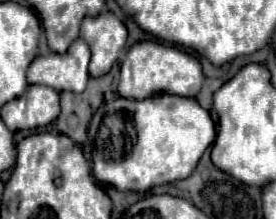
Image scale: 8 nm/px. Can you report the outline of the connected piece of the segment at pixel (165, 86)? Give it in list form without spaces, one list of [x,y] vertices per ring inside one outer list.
[[[144,40],[144,42],[136,42],[128,50],[128,54],[122,62],[118,94],[124,98],[134,98],[134,100],[142,100],[142,98],[158,94],[158,92],[194,98],[200,92],[202,80],[204,80],[204,74],[202,74],[202,64],[198,62],[198,58],[194,58],[192,54],[188,54],[180,48]]]

